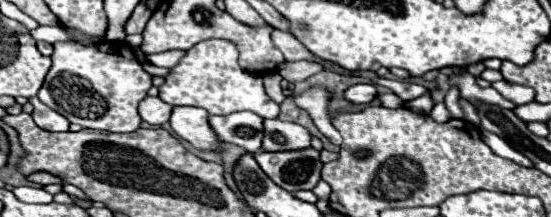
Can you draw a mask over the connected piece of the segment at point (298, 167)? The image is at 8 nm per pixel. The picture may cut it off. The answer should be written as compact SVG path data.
M310 147L306 151L280 151L254 155L260 169L282 189L294 193L300 189L314 189L320 181L320 153Z

